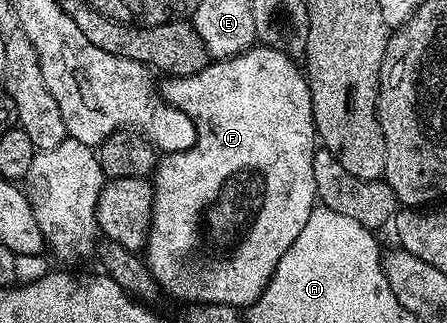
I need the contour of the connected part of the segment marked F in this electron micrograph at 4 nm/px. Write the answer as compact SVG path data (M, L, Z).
M255 46L239 56L227 60L207 63L204 70L191 76L172 76L163 79L160 84L160 95L172 106L176 106L192 122L198 131L198 137L193 148L187 152L171 152L163 155L157 161L152 173L154 185L154 205L152 206L152 222L150 236L146 239L144 259L147 268L154 275L157 287L162 288L170 296L178 300L186 300L190 304L233 304L248 306L260 298L260 294L268 286L280 258L296 242L300 230L304 230L304 222L308 222L308 214L316 206L314 179L312 178L312 158L316 151L316 133L314 131L314 115L312 114L312 94L310 83L306 80L306 73L301 67L294 64L285 51L276 46Z

